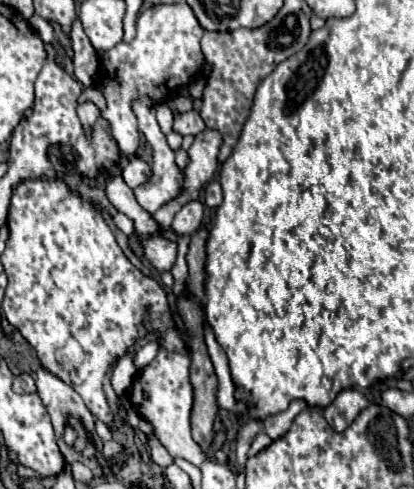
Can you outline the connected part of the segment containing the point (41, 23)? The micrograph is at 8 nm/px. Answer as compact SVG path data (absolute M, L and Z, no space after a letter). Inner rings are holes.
M34 15L34 17L30 19L30 27L32 27L40 37L42 37L42 41L44 41L44 43L54 45L54 33L52 33L52 27L50 27L50 23L48 23L46 19L42 19L42 17Z

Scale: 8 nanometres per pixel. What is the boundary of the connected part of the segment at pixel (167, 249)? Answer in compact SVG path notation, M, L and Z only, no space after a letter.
M148 237L142 239L142 249L144 257L156 267L156 271L170 271L172 265L176 263L176 243L166 241L164 237Z

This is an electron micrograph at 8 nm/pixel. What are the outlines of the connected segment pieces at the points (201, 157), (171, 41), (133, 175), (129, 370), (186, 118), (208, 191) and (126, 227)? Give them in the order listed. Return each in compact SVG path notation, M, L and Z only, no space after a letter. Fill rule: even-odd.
M202 131L200 135L196 135L194 145L190 147L188 155L190 155L190 165L184 169L184 185L182 185L182 193L170 201L168 205L164 205L162 209L158 209L154 213L154 219L162 225L162 229L168 229L174 213L186 205L192 199L198 199L200 189L204 187L206 181L212 179L216 167L218 167L218 149L222 145L222 137L218 131Z
M186 1L144 9L138 15L136 27L138 33L134 41L118 43L114 49L102 53L102 89L108 101L102 117L110 123L112 135L124 155L136 153L140 143L136 117L130 107L132 99L138 95L148 95L154 103L174 99L194 79L192 71L200 71L204 65L204 57L200 51L204 29Z
M136 157L136 159L128 161L128 165L122 169L122 179L126 181L126 185L130 189L136 189L138 185L142 185L142 183L148 181L150 173L152 173L150 165L146 161L142 161L142 159Z
M126 353L122 359L118 359L118 363L116 363L114 371L112 371L112 387L114 387L114 391L116 391L118 397L124 395L124 391L128 389L128 385L132 383L132 379L134 379L134 375L138 371L134 367L132 359L134 359L134 355Z
M188 111L186 115L180 115L180 119L174 121L174 131L178 135L196 135L204 129L204 123L200 121L196 111Z
M212 180L205 187L205 203L208 207L220 207L223 200L223 191L217 180Z
M116 213L116 215L112 217L112 221L114 221L114 223L116 223L116 227L118 227L122 233L126 233L126 235L130 235L130 233L134 231L132 221L130 221L124 213Z

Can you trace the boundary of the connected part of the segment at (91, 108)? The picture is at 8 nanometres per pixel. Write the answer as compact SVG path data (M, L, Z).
M92 101L78 103L78 117L80 117L80 121L84 123L84 127L90 129L90 127L94 125L94 121L100 117L100 109L98 109Z

